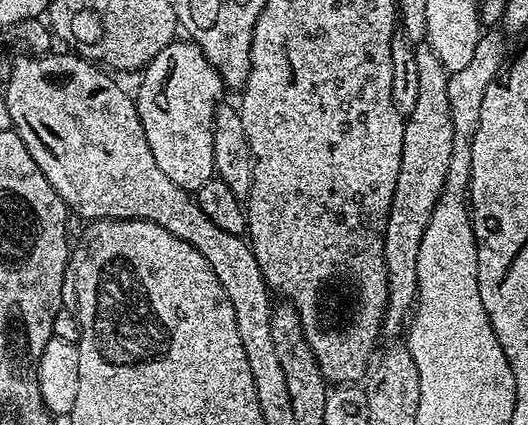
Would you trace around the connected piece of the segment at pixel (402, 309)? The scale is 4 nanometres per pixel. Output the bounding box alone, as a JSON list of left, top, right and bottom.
[382,42,453,337]

